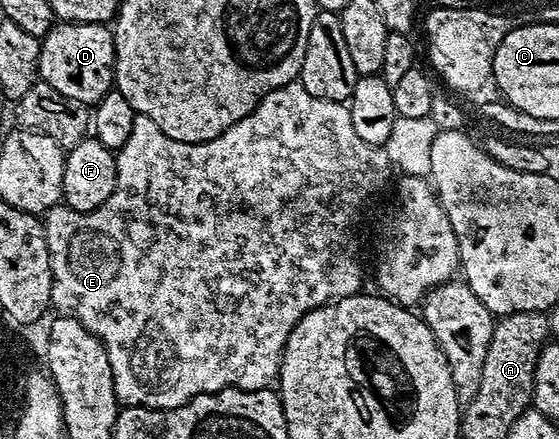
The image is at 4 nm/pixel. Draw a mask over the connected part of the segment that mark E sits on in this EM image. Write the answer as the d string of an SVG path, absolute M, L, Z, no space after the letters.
M298 80L290 81L282 89L269 91L264 97L259 98L258 107L249 115L245 115L245 119L241 119L236 125L229 127L221 135L217 135L217 139L209 139L201 143L185 143L177 139L169 139L169 135L165 135L165 131L161 131L161 127L157 127L157 123L153 123L153 119L137 115L133 119L133 131L129 134L125 147L117 150L115 166L117 167L117 183L115 184L113 195L109 195L109 199L104 205L88 213L82 213L81 211L68 209L66 205L60 203L55 208L48 209L45 214L49 259L51 260L51 274L53 275L51 303L56 310L59 308L59 311L66 311L70 316L77 318L103 344L105 351L109 355L109 367L113 371L115 395L119 398L120 402L124 406L143 405L147 409L176 409L179 405L184 405L186 401L193 400L197 395L201 395L202 393L220 393L222 389L268 388L278 378L279 364L283 358L285 343L289 339L293 327L297 327L297 323L302 317L309 311L313 311L322 305L327 305L331 301L337 301L341 297L352 297L354 293L360 292L364 288L363 216L366 215L367 208L371 205L371 200L387 184L389 184L388 186L392 184L391 173L393 174L393 166L386 148L382 145L365 143L365 139L361 139L361 135L357 135L357 131L353 127L353 115L350 108L344 102L317 99L317 95L309 95L309 91L305 91L305 87Z

